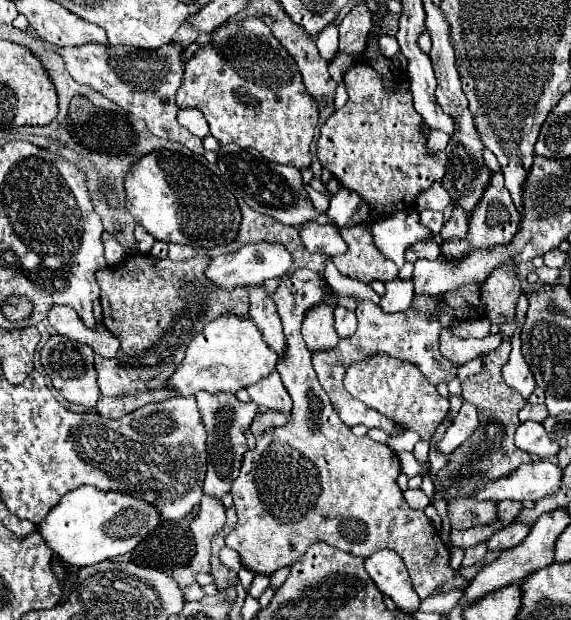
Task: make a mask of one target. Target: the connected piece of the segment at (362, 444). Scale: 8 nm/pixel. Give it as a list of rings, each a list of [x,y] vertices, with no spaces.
[[[296,269],[282,279],[272,299],[262,285],[248,287],[248,291],[250,319],[260,327],[268,347],[282,357],[276,363],[276,371],[282,375],[282,383],[294,407],[284,427],[266,429],[256,437],[256,447],[244,453],[240,475],[232,485],[238,523],[226,537],[226,545],[240,553],[246,569],[258,575],[272,575],[302,557],[314,541],[326,541],[332,547],[364,559],[380,549],[396,551],[422,599],[468,585],[468,581],[456,577],[456,571],[450,567],[450,551],[424,511],[414,511],[404,501],[396,485],[400,473],[396,453],[388,445],[372,441],[368,435],[356,437],[350,427],[340,421],[318,383],[312,353],[306,349],[300,329],[306,311],[324,301],[328,293],[332,297],[334,291],[324,285],[320,273],[310,269]]]

